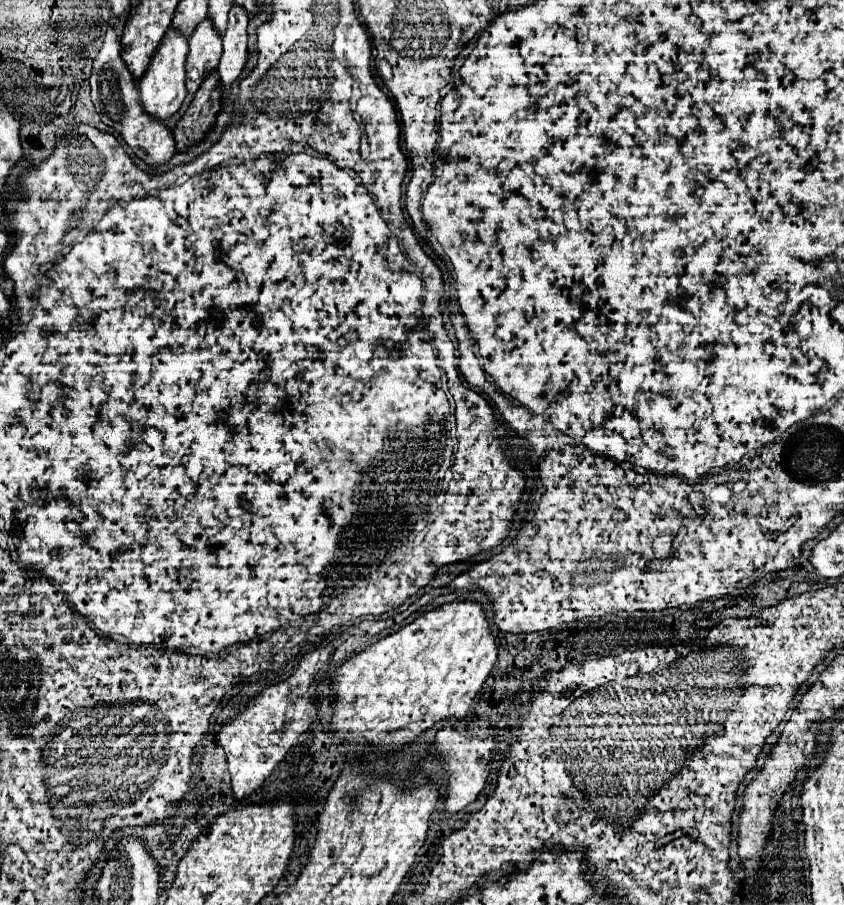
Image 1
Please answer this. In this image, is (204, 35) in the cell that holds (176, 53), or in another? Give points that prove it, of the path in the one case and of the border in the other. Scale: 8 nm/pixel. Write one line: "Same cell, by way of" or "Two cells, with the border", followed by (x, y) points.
Two cells, with the border (187, 72), (185, 64), (189, 51), (189, 38)

